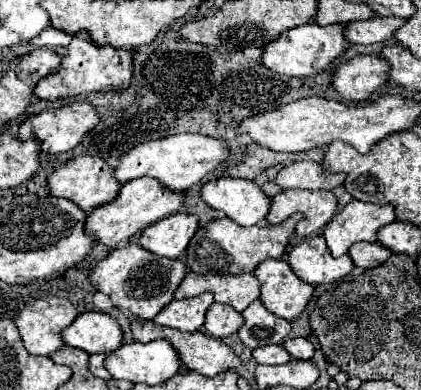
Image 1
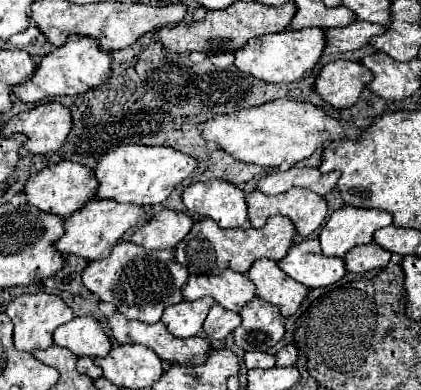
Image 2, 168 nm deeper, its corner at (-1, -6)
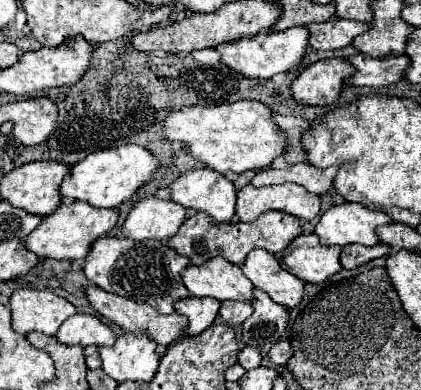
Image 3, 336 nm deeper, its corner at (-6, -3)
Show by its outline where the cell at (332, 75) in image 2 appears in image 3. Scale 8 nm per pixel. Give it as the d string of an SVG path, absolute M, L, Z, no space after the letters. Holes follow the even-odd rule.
M321 59L311 63L291 81L291 97L303 105L331 105L337 101L345 79L353 71L353 65L345 59Z

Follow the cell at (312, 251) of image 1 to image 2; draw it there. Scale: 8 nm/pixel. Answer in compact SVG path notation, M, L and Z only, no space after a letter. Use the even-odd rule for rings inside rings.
M316 238L294 244L284 256L284 260L278 262L278 266L306 288L330 286L346 274L344 260L324 256Z

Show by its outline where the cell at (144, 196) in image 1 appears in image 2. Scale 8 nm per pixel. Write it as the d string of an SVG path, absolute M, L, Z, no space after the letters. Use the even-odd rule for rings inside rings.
M92 200L64 222L66 232L56 242L56 248L62 250L64 254L76 254L86 260L100 260L110 256L112 248L120 242L122 234L126 234L130 228L146 220L148 220L146 208L140 204L120 204L116 200Z

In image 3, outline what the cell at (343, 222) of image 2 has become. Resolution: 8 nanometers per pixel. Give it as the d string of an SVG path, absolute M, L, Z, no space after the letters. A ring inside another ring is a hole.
M343 203L323 213L315 233L319 235L321 245L377 245L379 239L375 229L387 223L391 223L391 217L383 215L381 211L371 211L361 203Z

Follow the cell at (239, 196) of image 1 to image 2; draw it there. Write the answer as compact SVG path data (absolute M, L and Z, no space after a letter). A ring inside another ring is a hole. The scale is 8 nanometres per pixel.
M224 180L194 182L182 192L182 200L188 210L212 218L224 228L242 228L250 218L242 188Z

